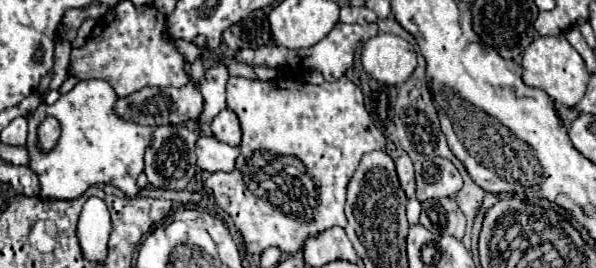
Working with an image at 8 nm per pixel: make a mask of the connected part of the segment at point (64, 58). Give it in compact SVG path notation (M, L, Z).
M58 39L54 52L54 77L49 85L49 89L58 90L66 80L67 68L70 63L71 44L64 39Z

